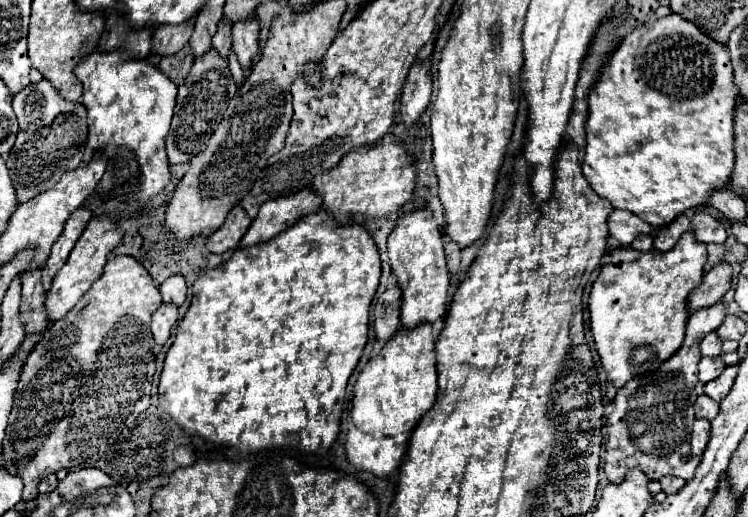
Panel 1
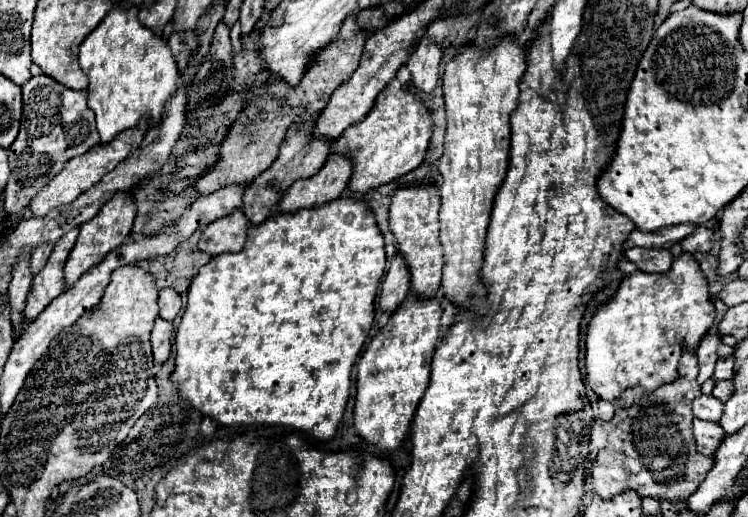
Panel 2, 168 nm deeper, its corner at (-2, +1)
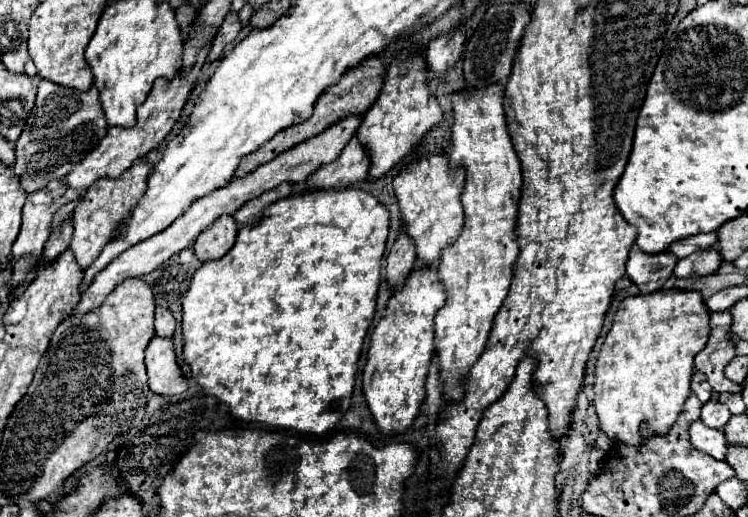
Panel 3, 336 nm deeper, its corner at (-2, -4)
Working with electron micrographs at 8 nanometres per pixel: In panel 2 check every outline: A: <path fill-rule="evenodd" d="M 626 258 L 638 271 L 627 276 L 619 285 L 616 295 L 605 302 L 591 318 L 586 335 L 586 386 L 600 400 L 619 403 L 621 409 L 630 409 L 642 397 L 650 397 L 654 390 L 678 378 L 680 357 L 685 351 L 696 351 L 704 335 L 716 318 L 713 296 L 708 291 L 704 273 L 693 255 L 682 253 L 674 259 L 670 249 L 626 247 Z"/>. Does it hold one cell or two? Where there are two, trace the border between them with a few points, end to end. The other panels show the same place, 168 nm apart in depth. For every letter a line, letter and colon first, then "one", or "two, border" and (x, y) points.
A: two, border (673, 258), (669, 268), (664, 273), (638, 271)

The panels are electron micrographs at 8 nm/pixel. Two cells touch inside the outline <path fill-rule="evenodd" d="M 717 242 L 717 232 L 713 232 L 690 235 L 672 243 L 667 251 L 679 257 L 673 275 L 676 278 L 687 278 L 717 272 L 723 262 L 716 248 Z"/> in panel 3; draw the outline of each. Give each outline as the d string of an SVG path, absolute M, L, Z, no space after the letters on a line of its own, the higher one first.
M717 232L700 233L699 235L690 235L679 242L672 243L668 248L669 253L673 253L679 259L687 255L692 255L700 250L707 250L708 247L717 246Z
M715 246L708 247L707 250L700 250L692 255L687 255L683 259L679 259L673 275L676 278L706 276L717 272L722 262L723 258L717 248Z

